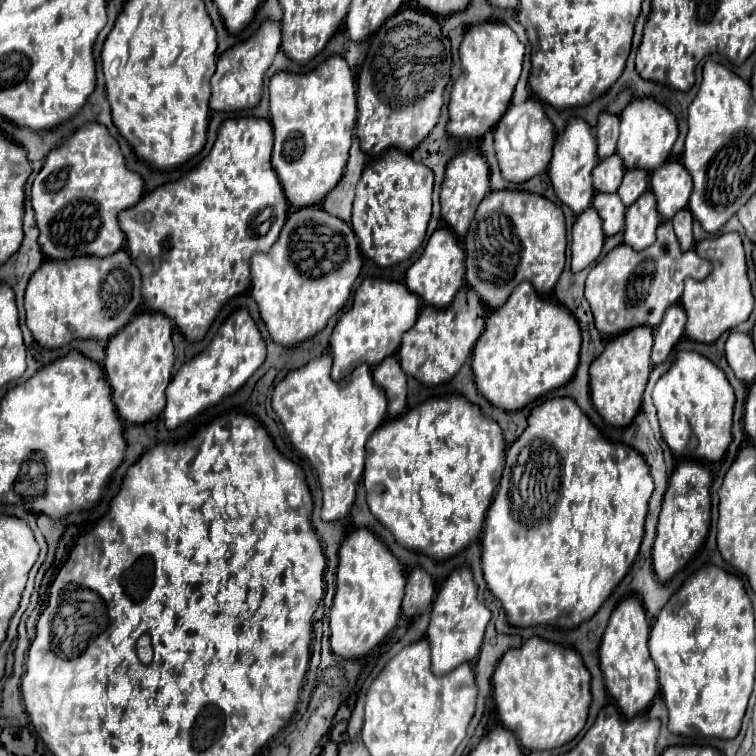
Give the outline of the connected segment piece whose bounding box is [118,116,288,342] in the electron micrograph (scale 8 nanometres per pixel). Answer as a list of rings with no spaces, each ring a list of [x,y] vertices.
[[[238,118],[238,120],[230,120],[230,122],[222,122],[220,128],[218,128],[218,136],[216,136],[216,142],[210,150],[210,154],[188,174],[184,174],[180,180],[176,182],[168,182],[168,184],[162,184],[158,186],[156,190],[148,192],[136,206],[124,210],[120,214],[120,226],[122,226],[122,232],[126,234],[126,248],[130,250],[130,256],[134,258],[134,264],[140,268],[140,274],[142,274],[142,296],[144,296],[144,304],[150,308],[150,310],[156,310],[156,312],[162,312],[166,314],[178,328],[180,332],[196,342],[196,340],[202,340],[206,330],[210,328],[212,320],[216,318],[218,310],[222,308],[222,304],[226,300],[230,300],[232,296],[236,294],[242,294],[248,286],[250,286],[250,258],[254,252],[264,252],[268,250],[268,246],[272,246],[286,222],[286,216],[288,216],[288,200],[282,192],[282,186],[278,182],[278,176],[270,164],[270,154],[272,154],[272,144],[274,144],[274,130],[272,130],[272,124],[270,120],[266,118]]]

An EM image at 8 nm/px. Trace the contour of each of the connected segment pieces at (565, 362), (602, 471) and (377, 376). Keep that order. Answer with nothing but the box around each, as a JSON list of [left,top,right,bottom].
[[472,282,580,410],[482,398,654,628],[372,356,406,416]]

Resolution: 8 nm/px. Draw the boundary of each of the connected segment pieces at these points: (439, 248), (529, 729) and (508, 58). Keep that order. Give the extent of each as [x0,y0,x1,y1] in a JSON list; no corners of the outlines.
[[406,228,464,308],[492,636,592,750],[448,22,524,138]]

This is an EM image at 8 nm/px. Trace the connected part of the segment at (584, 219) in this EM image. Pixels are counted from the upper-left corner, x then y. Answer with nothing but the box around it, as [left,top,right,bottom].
[572,206,602,272]

